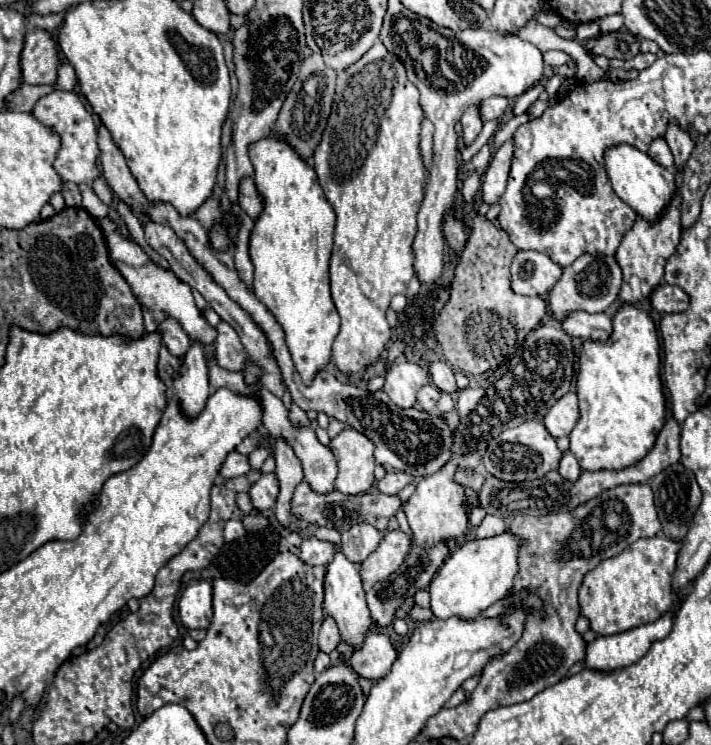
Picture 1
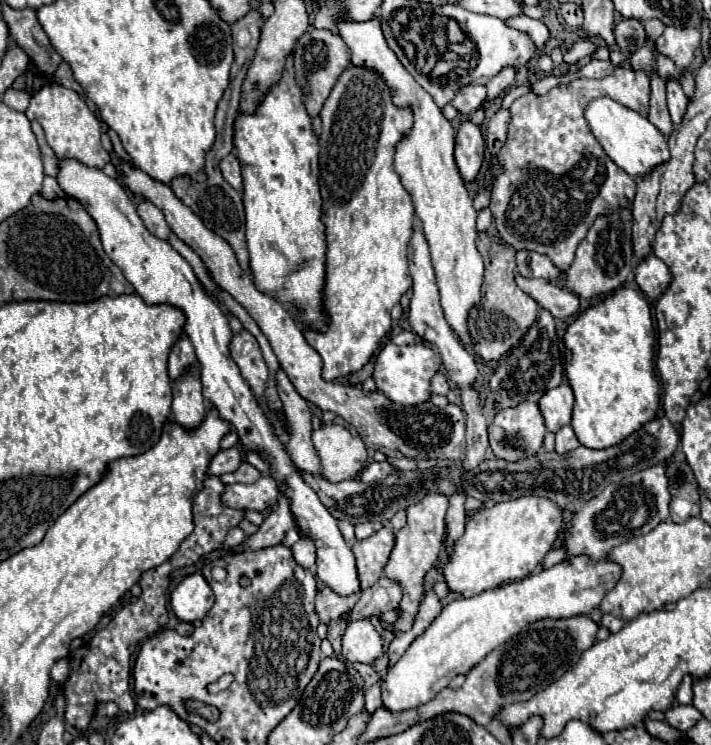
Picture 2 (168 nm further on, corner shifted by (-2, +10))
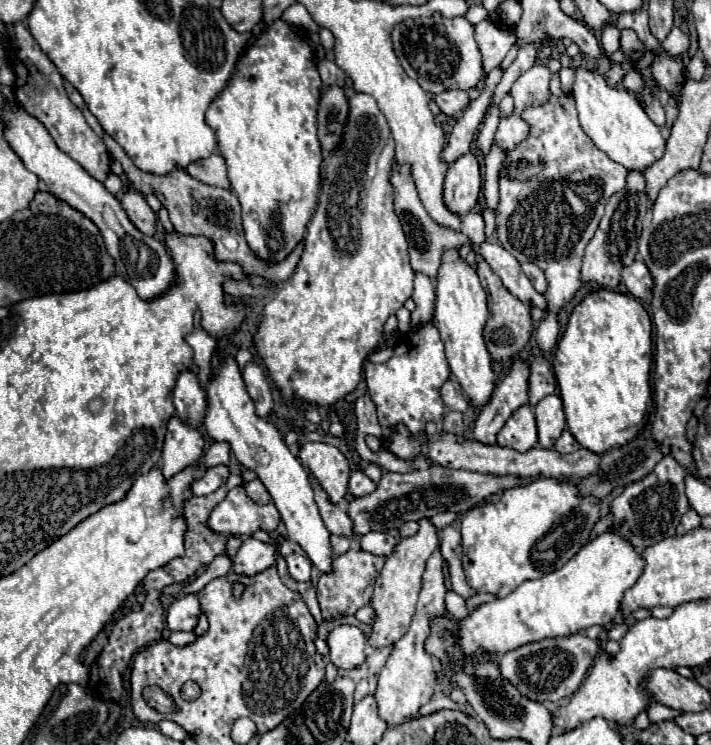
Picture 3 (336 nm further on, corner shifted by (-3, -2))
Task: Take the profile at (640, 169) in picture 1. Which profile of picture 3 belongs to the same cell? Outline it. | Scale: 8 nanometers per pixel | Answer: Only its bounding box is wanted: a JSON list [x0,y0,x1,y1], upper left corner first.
[571,66,665,172]

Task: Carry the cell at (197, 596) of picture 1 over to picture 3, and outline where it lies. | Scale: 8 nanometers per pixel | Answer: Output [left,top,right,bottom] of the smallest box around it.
[167,594,201,630]

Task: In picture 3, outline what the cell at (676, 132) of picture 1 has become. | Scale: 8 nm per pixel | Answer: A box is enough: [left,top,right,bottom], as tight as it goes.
[653,52,683,92]

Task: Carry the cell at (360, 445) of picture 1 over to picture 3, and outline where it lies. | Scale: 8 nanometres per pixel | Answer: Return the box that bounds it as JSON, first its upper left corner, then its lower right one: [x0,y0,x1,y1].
[299,442,349,504]

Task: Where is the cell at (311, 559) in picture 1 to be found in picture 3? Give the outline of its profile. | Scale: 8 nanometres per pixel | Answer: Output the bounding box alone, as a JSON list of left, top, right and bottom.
[285,552,311,582]

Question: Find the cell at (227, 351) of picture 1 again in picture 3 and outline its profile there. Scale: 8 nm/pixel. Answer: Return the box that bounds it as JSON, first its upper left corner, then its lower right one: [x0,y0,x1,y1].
[243,362,273,418]

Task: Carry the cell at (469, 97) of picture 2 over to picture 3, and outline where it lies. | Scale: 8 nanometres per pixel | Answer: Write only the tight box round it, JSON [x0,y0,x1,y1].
[429,90,469,116]

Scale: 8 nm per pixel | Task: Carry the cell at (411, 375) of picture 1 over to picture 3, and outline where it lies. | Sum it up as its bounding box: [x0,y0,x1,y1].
[365,322,449,436]

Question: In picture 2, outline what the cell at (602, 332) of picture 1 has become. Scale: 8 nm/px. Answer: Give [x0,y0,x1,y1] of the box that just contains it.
[516,274,580,320]

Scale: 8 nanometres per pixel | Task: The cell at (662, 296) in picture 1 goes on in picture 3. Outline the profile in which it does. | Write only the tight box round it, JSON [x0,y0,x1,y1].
[621,262,653,300]

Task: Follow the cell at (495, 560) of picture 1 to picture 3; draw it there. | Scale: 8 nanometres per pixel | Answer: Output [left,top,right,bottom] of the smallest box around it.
[459,478,599,598]

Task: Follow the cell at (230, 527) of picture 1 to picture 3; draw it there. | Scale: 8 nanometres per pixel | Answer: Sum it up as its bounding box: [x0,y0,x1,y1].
[183,554,231,594]

